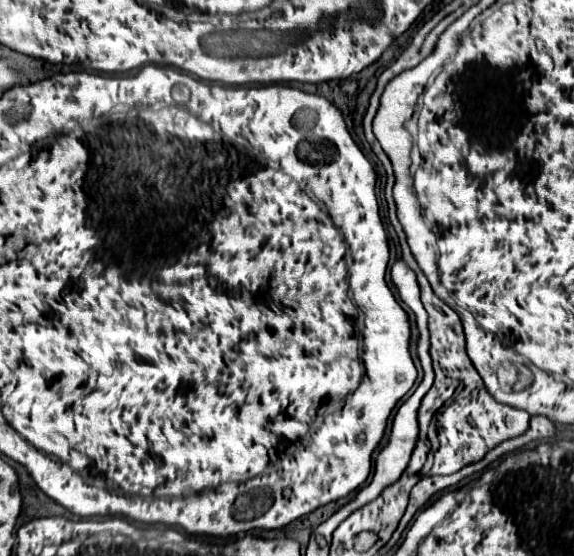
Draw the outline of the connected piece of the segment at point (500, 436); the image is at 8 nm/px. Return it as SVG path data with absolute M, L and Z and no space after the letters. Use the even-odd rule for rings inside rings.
M403 241L403 261L417 273L417 281L421 287L421 301L425 311L429 313L429 333L431 333L431 357L433 357L433 367L437 379L455 379L455 399L453 403L441 413L441 423L437 423L439 431L439 449L435 453L435 463L431 473L433 475L449 475L459 471L461 467L479 461L487 451L491 451L497 443L517 437L527 429L529 417L527 411L519 411L515 407L507 407L505 403L497 403L491 399L487 393L481 375L473 367L467 351L465 351L465 335L461 321L457 313L445 305L431 289L427 277L415 263L407 243ZM451 413L461 413L461 415L451 415Z

